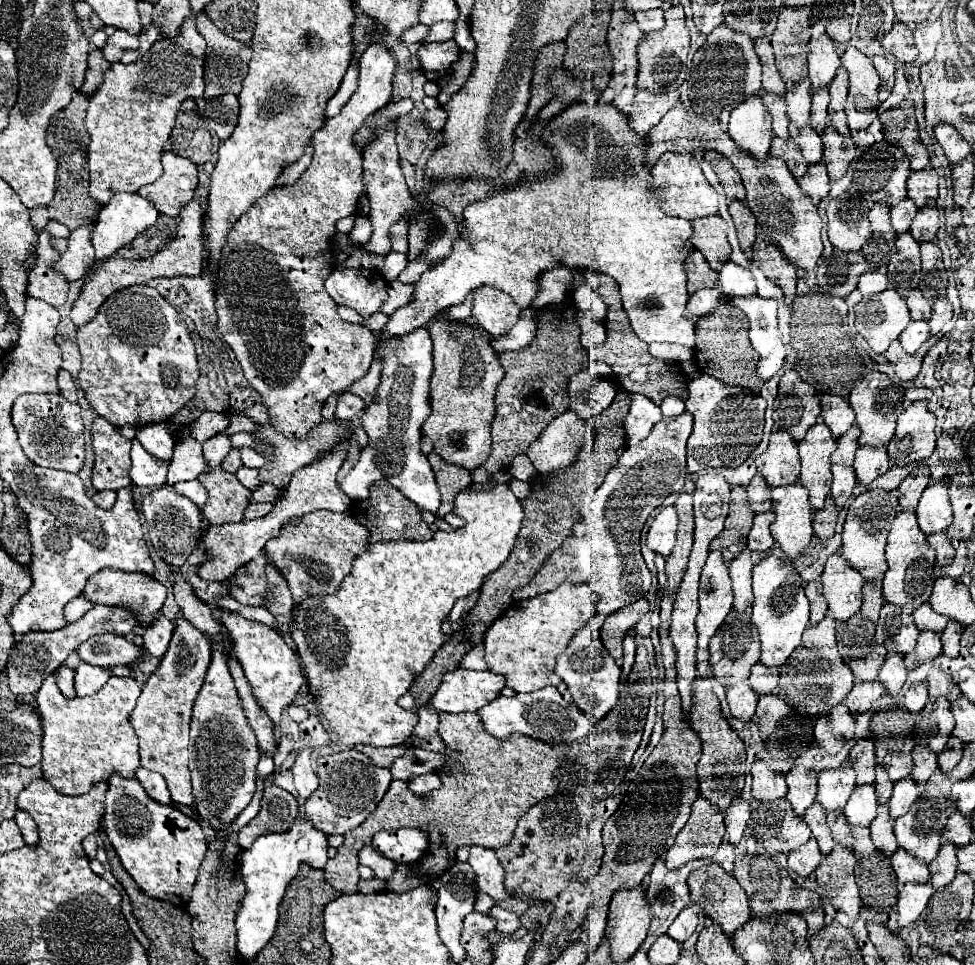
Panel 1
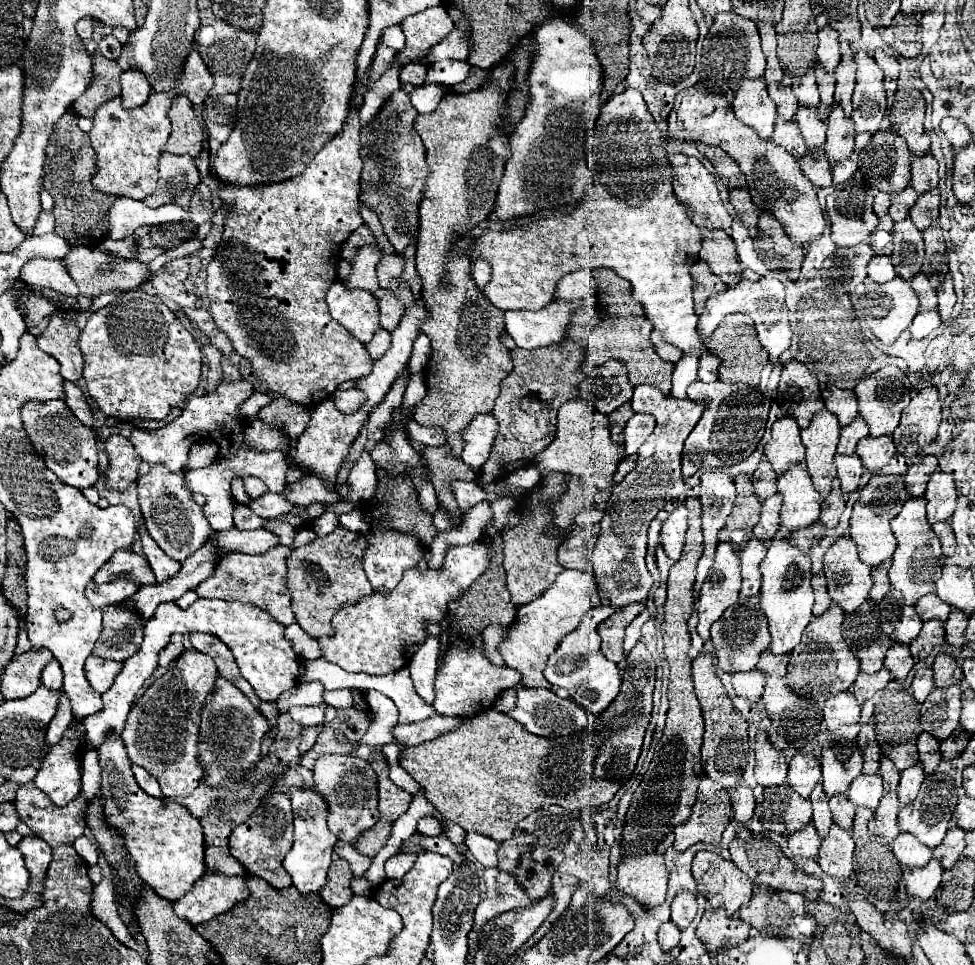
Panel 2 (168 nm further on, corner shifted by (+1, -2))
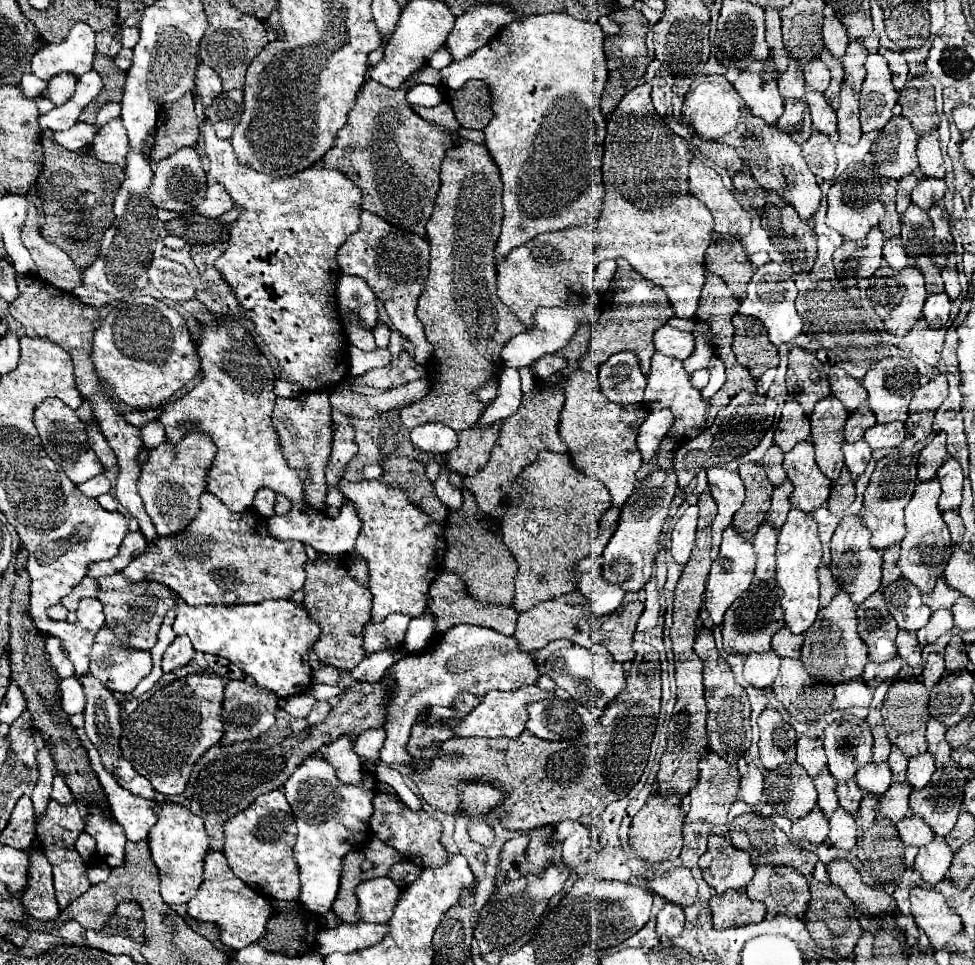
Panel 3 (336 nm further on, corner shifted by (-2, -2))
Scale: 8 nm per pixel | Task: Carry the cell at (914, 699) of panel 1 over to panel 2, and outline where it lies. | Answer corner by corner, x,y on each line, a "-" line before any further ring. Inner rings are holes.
930,666
918,668
916,674
914,674
914,680
912,680
914,698
916,698
918,702
924,702
932,688
934,688
934,672
932,672
932,668
930,668

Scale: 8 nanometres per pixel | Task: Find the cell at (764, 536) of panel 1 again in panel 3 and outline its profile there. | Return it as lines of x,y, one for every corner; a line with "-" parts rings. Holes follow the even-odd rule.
785,480
781,486
777,486
773,490
773,496
771,496
771,508
765,516
765,520
775,528
779,530
787,518
787,512
791,510
791,504
789,504
789,496
793,492
793,484
789,480

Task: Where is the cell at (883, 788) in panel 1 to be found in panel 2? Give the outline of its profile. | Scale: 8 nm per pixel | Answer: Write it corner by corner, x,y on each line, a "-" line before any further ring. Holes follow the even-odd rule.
886,756
882,758
878,772
882,774
882,778
884,778
884,790
886,790
886,792
896,790
900,772
896,770
896,766
894,766
894,762
892,762
890,758

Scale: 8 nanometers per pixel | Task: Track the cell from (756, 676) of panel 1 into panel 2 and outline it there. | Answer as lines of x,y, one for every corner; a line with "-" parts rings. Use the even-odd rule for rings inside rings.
766,648
760,656
758,670
762,668
762,672
766,676
784,676
786,674
786,664
788,664
786,656
776,656
776,654
772,654
770,648

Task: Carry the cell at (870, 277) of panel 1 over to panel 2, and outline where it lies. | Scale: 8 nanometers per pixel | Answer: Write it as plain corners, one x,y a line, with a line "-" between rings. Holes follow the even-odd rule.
874,256
868,264
868,278
872,282
890,282
896,276
894,272
894,264
890,260
890,256

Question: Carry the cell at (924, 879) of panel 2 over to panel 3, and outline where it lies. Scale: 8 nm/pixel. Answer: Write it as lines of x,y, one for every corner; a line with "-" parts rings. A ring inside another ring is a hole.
933,840
927,848
919,848
919,854
915,858
913,868
921,874
921,878
935,886
937,882
941,882
945,878
945,874
949,872
951,866
951,858
953,852
947,846
947,842
943,840

